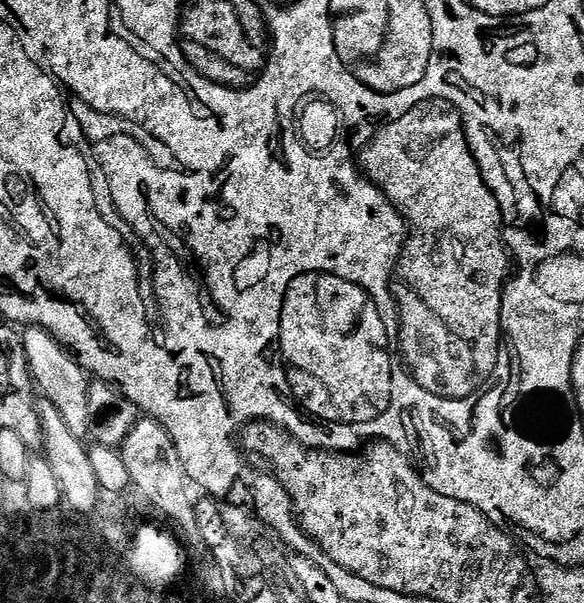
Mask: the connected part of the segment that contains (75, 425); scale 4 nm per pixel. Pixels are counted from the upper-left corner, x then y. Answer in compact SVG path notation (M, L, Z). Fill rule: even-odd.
M43 326L27 327L23 331L22 337L28 370L32 374L32 381L38 387L39 393L46 400L50 400L50 404L54 404L54 408L58 408L58 413L62 415L62 420L66 420L66 425L70 428L70 432L74 432L74 436L78 436L81 440L87 439L91 428L89 375L84 373L75 357L69 354Z

